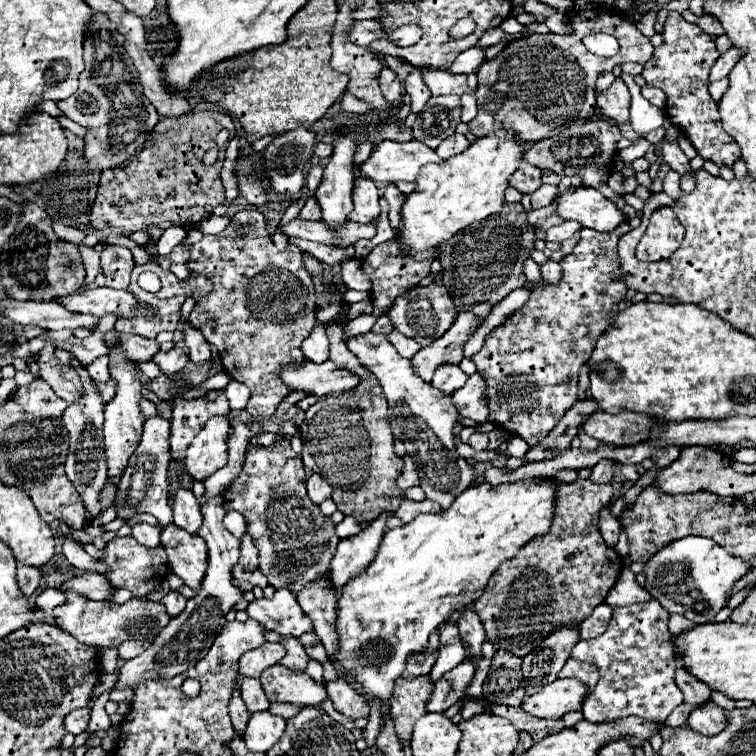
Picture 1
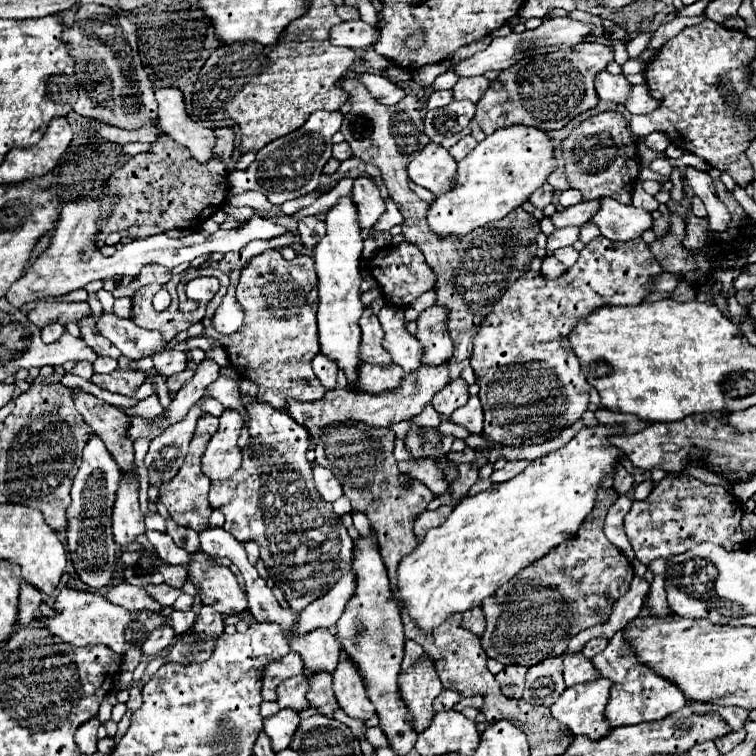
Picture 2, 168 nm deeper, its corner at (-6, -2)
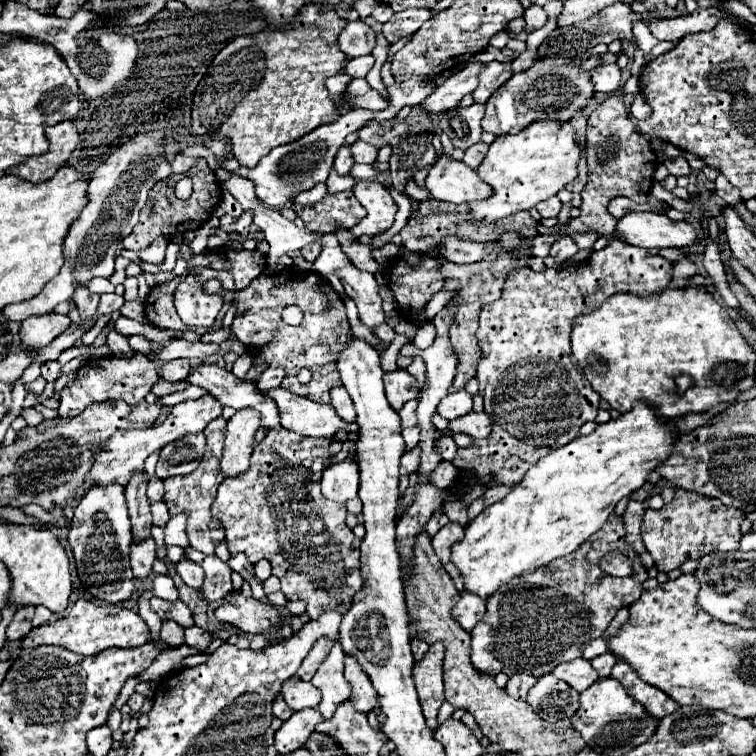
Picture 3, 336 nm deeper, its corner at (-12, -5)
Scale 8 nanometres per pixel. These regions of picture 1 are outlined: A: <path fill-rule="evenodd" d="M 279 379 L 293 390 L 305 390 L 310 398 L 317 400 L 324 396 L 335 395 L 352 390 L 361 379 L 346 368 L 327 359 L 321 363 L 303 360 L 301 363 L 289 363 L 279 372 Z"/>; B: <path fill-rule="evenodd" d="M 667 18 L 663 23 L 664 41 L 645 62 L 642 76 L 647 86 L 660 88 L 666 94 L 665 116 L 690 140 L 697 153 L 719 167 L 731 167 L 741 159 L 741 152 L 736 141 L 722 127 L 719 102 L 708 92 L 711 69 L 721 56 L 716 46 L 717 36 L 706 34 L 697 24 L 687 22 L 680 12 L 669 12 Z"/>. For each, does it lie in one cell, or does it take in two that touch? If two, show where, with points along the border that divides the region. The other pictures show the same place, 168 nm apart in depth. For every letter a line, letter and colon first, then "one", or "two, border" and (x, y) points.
A: one
B: one

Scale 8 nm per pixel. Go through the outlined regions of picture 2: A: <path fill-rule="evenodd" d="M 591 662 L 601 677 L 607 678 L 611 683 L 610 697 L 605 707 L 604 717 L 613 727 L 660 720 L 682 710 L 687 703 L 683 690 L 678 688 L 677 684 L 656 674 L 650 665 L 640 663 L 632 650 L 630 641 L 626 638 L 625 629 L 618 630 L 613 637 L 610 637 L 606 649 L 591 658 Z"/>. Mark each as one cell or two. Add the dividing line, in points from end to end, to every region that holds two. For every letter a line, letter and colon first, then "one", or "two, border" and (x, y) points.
A: one

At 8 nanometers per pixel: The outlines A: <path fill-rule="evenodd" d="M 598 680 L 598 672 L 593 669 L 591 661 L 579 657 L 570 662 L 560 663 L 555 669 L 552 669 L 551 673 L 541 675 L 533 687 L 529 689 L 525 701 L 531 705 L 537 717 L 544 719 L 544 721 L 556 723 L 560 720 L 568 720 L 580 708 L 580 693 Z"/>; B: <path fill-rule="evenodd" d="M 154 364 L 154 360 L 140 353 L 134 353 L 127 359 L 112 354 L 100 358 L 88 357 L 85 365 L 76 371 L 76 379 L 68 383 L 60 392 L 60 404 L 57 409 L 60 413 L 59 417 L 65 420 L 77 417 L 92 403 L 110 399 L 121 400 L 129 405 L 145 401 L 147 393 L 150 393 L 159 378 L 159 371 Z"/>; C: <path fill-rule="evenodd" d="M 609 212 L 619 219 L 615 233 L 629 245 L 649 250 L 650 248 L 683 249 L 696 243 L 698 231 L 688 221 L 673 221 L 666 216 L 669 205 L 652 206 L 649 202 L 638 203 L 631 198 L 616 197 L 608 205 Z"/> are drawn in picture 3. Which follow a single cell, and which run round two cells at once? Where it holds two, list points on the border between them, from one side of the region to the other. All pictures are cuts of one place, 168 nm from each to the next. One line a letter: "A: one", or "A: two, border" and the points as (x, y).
A: two, border (550, 673), (564, 680), (580, 692)
B: one
C: two, border (665, 214), (632, 210), (619, 219)

